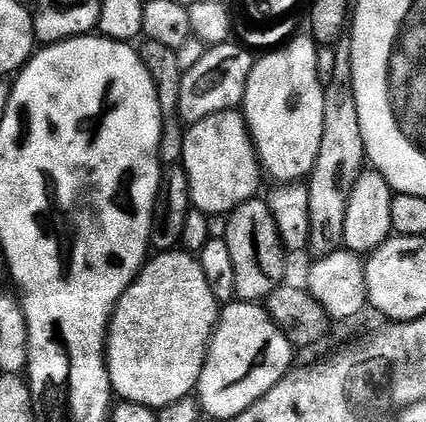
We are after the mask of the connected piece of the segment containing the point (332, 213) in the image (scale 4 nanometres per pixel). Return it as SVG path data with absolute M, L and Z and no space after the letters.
M341 45L334 52L332 84L330 81L326 86L325 135L322 136L315 169L307 179L311 227L309 246L316 258L326 257L343 245L348 202L358 181L358 173L364 170L367 161L353 87L352 49L349 45Z

